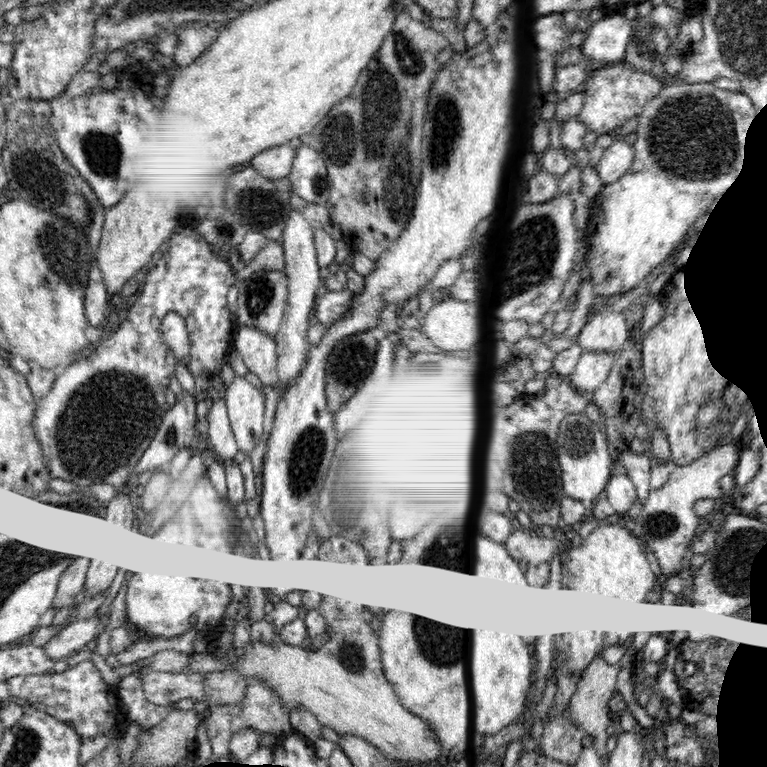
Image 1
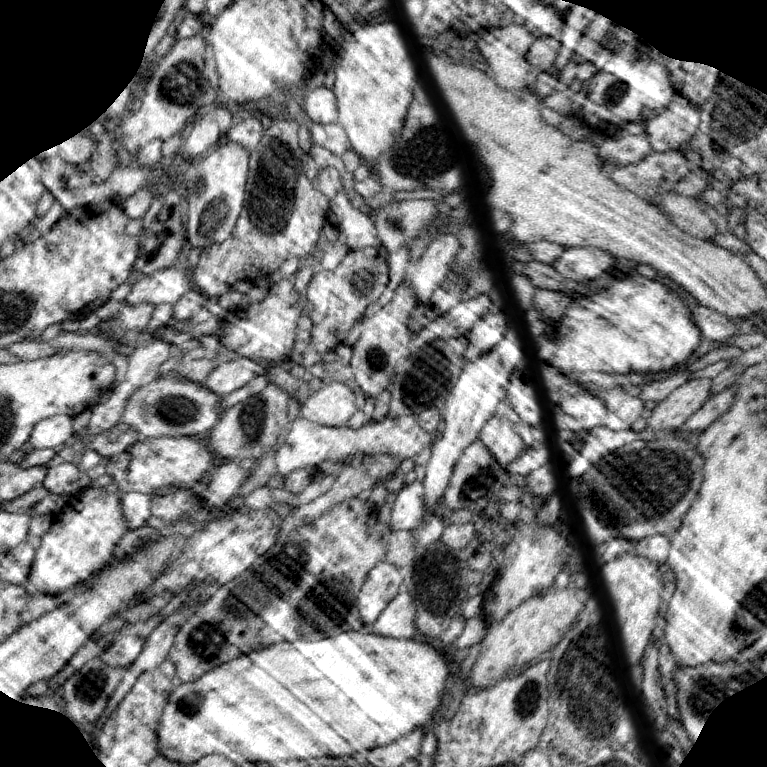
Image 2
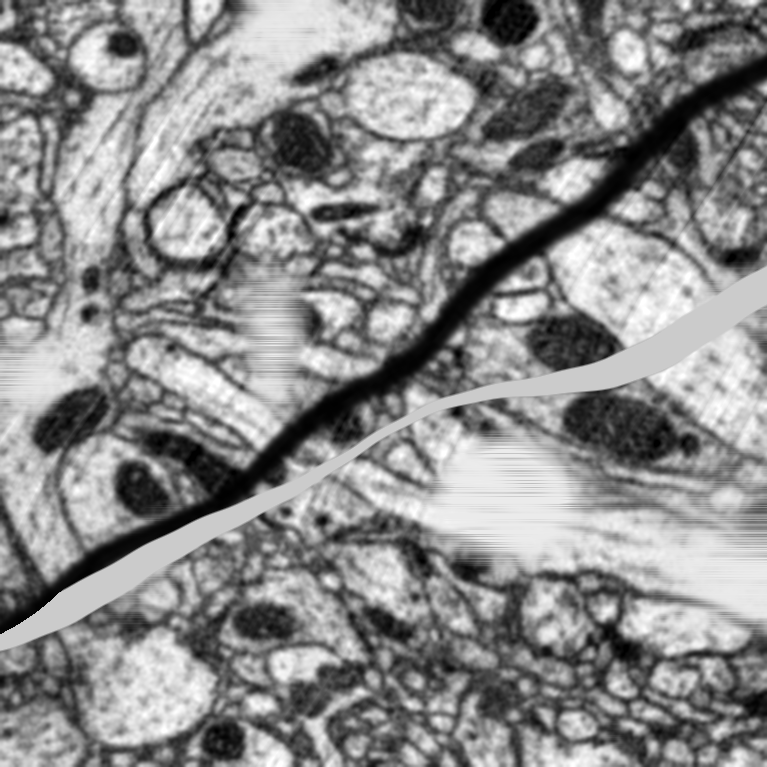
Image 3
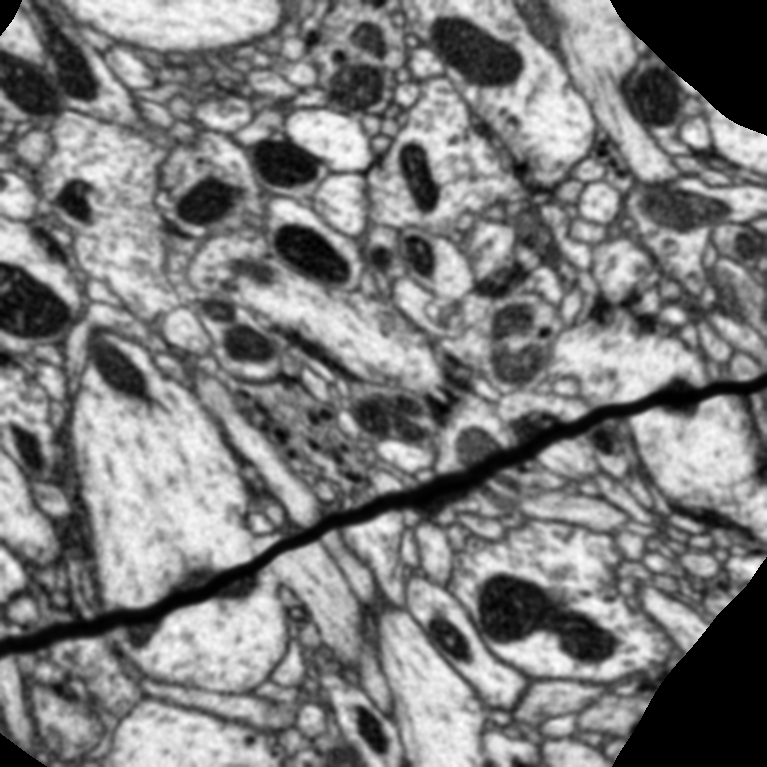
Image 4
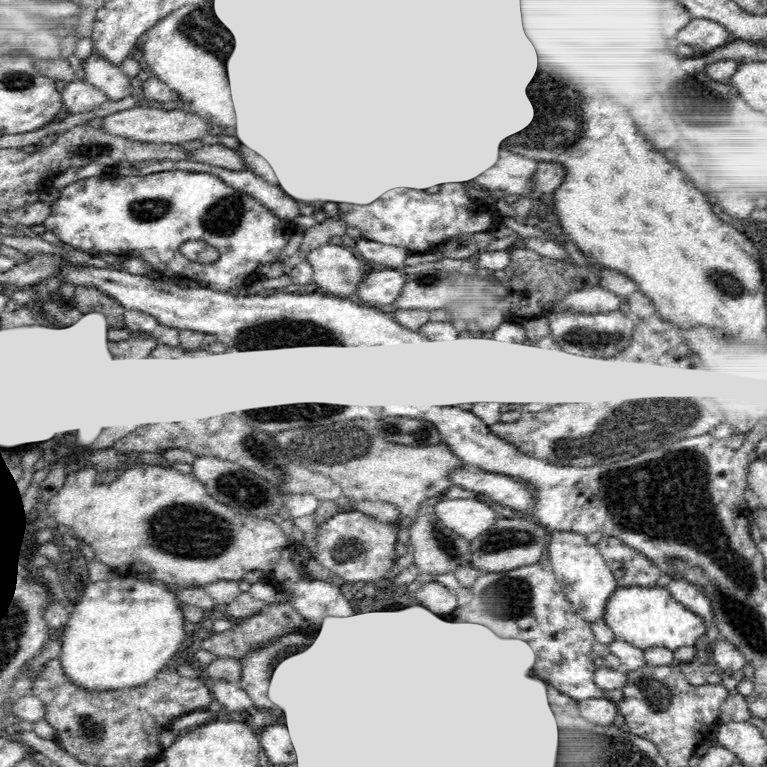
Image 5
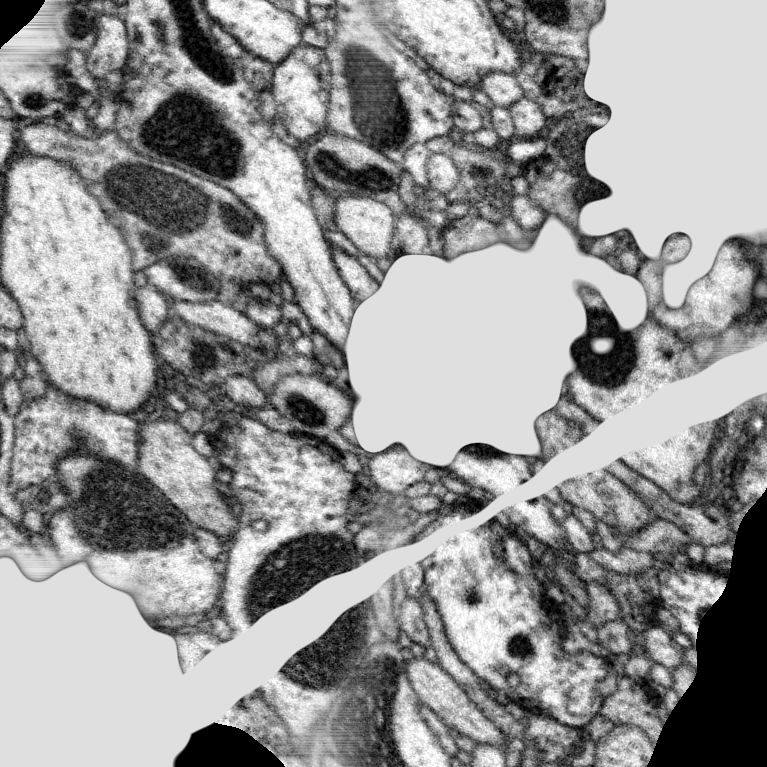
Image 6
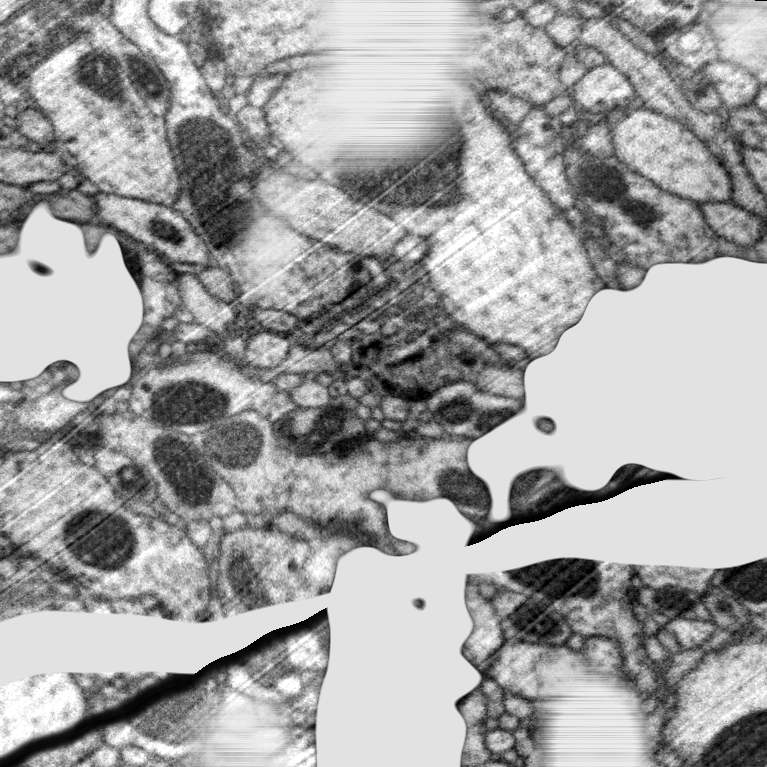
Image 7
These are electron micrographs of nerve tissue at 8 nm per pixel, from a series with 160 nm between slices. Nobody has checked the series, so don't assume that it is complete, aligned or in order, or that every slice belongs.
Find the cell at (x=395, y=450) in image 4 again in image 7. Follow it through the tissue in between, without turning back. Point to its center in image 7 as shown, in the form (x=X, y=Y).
(x=311, y=394)

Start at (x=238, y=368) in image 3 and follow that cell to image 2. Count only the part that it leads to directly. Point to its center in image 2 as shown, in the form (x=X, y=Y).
(x=456, y=322)

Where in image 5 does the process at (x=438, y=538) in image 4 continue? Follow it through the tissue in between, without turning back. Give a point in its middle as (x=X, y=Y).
(x=337, y=272)

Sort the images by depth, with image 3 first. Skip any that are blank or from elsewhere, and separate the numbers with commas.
3, 2, 1, 6, 5, 7, 4

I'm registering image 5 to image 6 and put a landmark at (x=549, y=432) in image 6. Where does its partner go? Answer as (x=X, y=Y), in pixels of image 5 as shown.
(x=207, y=436)

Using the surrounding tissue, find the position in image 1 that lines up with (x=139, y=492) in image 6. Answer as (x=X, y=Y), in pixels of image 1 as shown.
(x=92, y=238)

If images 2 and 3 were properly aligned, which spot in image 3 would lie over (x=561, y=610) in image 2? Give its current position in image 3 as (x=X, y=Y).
(x=466, y=192)

